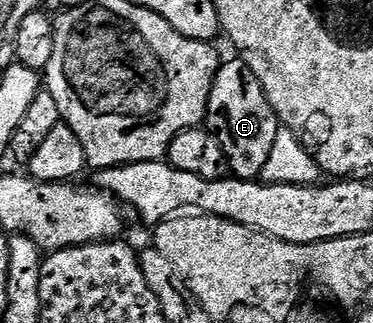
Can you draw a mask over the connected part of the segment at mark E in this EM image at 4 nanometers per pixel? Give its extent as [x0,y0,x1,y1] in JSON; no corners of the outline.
[206,61,278,180]

